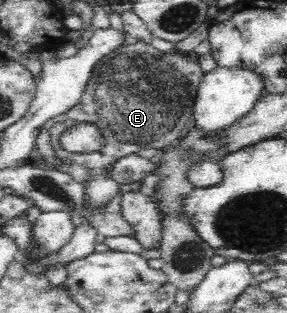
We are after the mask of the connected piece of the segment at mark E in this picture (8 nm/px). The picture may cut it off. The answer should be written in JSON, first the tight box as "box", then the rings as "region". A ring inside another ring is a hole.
{"box":[49,42,207,216],"region":[[[138,42],[137,44],[126,44],[120,49],[116,49],[112,54],[104,56],[93,68],[93,74],[86,83],[84,94],[80,97],[76,107],[68,113],[68,118],[61,124],[54,124],[49,129],[51,144],[56,152],[57,158],[68,158],[75,164],[79,164],[85,172],[85,177],[81,180],[81,208],[92,216],[106,208],[114,200],[114,196],[119,193],[120,183],[114,179],[112,170],[116,162],[122,158],[136,154],[143,148],[154,148],[162,150],[170,147],[179,140],[184,133],[188,132],[186,122],[195,114],[196,96],[200,82],[207,73],[202,68],[200,62],[201,54],[195,51],[185,54],[172,52],[162,52],[154,48],[151,43]],[[80,124],[94,125],[100,131],[103,145],[92,152],[72,152],[64,149],[60,144],[60,136]]]}

